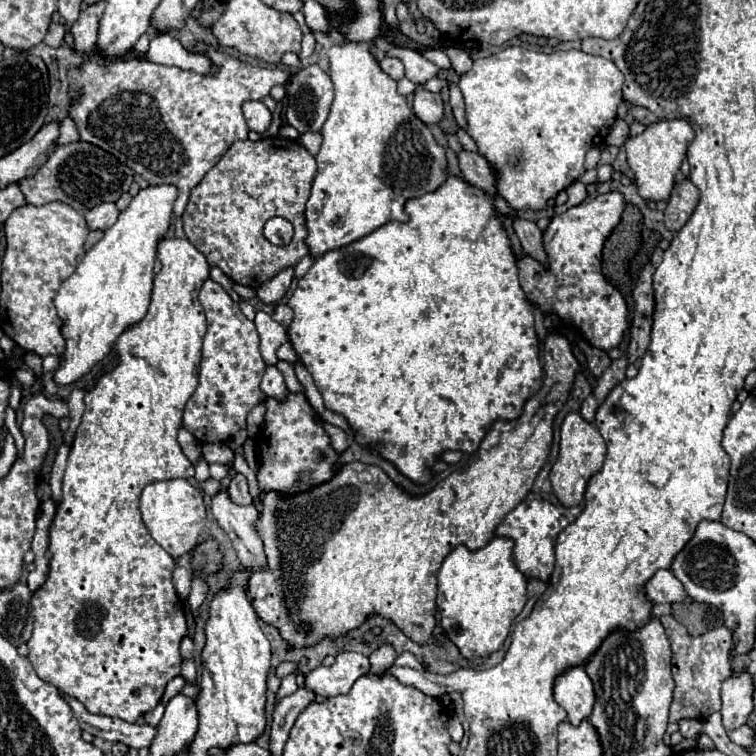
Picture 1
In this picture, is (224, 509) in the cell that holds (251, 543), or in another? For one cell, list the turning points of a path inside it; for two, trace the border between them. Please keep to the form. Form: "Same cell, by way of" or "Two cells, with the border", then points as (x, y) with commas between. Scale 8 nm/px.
Same cell, by way of (236, 525)

